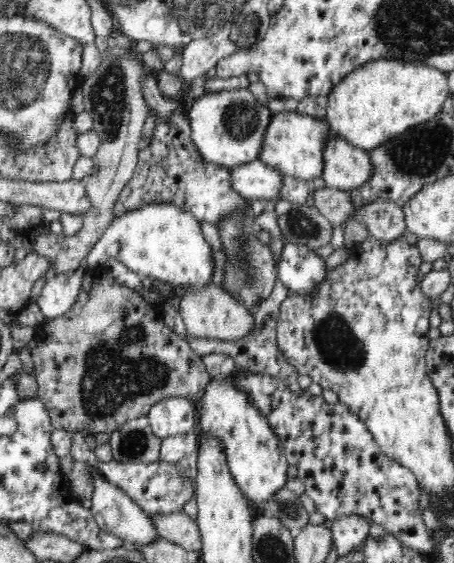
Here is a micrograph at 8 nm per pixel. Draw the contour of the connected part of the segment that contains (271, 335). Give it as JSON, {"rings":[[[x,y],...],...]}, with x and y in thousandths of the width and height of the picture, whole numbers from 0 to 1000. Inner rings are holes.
{"rings":[[[610,494],[604,504],[601,515],[593,520],[588,529],[579,531],[579,536],[562,551],[562,577],[564,586],[557,595],[535,604],[522,604],[522,607],[487,607],[482,604],[441,604],[425,602],[425,599],[412,593],[412,607],[421,613],[421,618],[443,634],[456,629],[496,629],[518,638],[529,657],[537,657],[548,664],[595,664],[604,670],[615,670],[623,679],[632,680],[632,686],[650,698],[661,698],[665,691],[654,680],[654,670],[661,666],[654,659],[654,652],[632,638],[632,631],[623,627],[623,620],[615,616],[610,609],[615,558],[619,558],[619,540],[634,528],[634,513]]]}

